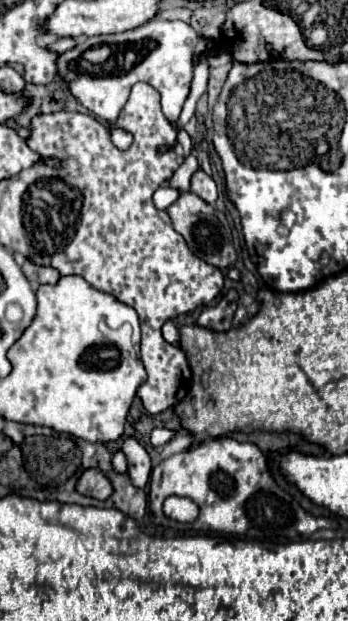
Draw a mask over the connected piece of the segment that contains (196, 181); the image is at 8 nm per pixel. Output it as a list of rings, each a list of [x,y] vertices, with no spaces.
[[[198,170],[194,176],[192,176],[192,192],[196,196],[200,196],[204,202],[208,204],[214,204],[218,200],[218,190],[216,190],[216,184],[214,180],[204,174],[202,170]]]

